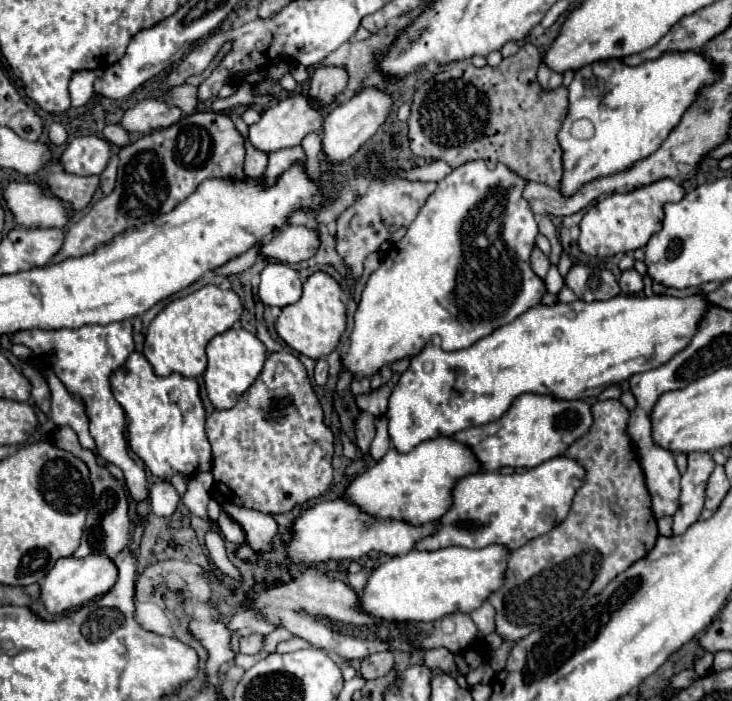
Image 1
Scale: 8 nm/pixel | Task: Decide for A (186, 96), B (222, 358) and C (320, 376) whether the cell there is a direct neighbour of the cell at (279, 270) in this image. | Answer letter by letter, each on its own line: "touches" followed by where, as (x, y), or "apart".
A: apart
B: apart
C: apart

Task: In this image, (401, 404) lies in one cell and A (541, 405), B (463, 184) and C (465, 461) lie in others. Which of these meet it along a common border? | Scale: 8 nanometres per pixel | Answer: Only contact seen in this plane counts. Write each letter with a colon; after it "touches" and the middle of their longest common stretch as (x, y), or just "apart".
A: touches (511, 404)
B: touches (477, 340)
C: touches (419, 443)

